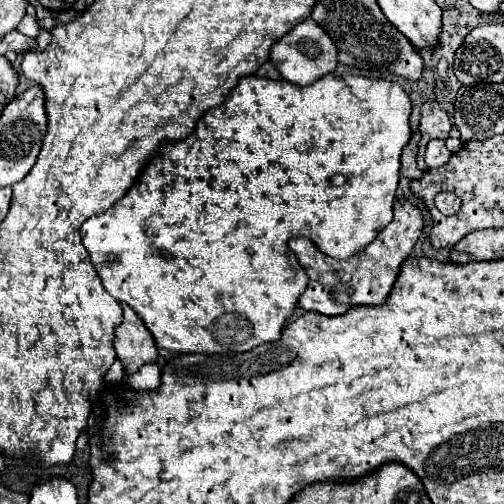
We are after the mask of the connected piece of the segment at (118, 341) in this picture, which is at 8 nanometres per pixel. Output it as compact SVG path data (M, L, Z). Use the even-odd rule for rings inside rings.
M122 304L122 308L124 308L124 320L116 328L114 348L116 348L118 360L124 366L124 372L132 374L140 366L156 362L158 350L150 330L144 326L138 314L126 304Z

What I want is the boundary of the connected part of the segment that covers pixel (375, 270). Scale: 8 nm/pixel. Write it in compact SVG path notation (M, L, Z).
M398 198L394 202L394 220L376 236L376 240L364 252L360 252L360 256L352 260L330 258L322 254L318 246L308 238L290 240L290 250L296 254L300 266L310 278L306 292L300 296L300 302L298 302L300 308L314 310L326 316L340 316L352 306L382 304L388 298L400 274L402 264L410 258L414 244L422 234L422 228L424 228L422 212L414 204L410 204L406 198Z

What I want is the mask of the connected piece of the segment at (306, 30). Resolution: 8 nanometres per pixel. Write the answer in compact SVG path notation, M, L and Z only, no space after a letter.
M308 18L296 24L288 34L284 34L280 40L274 42L270 50L270 62L276 66L276 70L282 74L284 80L298 86L308 86L318 78L322 78L324 74L334 72L338 58L336 58L336 46L330 40L330 36L312 18Z

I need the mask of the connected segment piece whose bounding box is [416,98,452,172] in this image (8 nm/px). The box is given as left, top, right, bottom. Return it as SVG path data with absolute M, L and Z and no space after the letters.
M428 98L422 104L422 118L420 118L420 142L418 142L418 168L424 172L428 166L424 164L424 148L432 138L448 138L452 128L450 116L438 106L436 100Z

